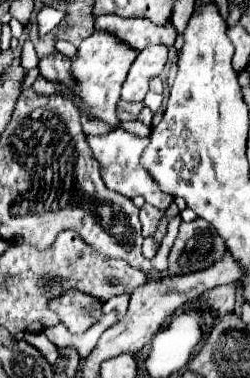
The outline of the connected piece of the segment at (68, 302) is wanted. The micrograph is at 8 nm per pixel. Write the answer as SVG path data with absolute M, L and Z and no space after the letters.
M70 290L58 300L50 302L50 308L60 316L60 322L72 334L82 334L96 324L100 318L100 306L102 302L98 298L90 298L90 294L78 290Z

